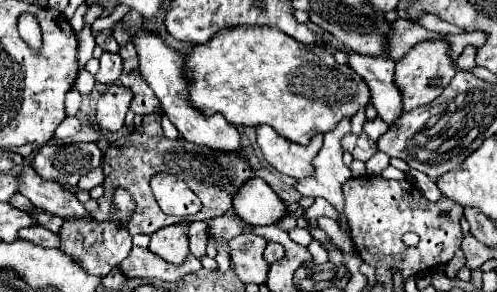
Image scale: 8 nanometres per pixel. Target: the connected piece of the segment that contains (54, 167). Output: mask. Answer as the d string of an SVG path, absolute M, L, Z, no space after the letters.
M48 143L38 149L32 169L46 181L56 181L66 187L76 187L78 179L102 165L102 151L96 143L54 145Z

